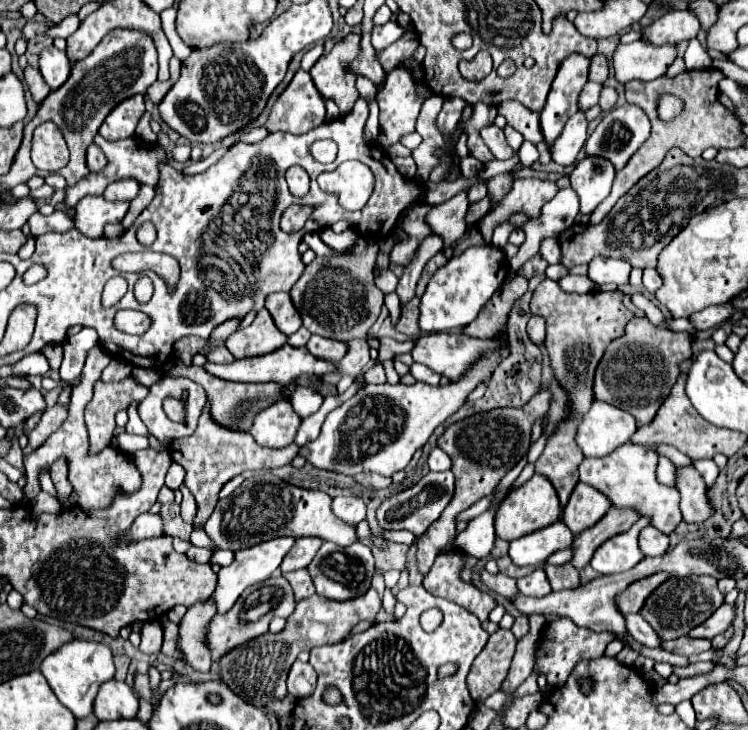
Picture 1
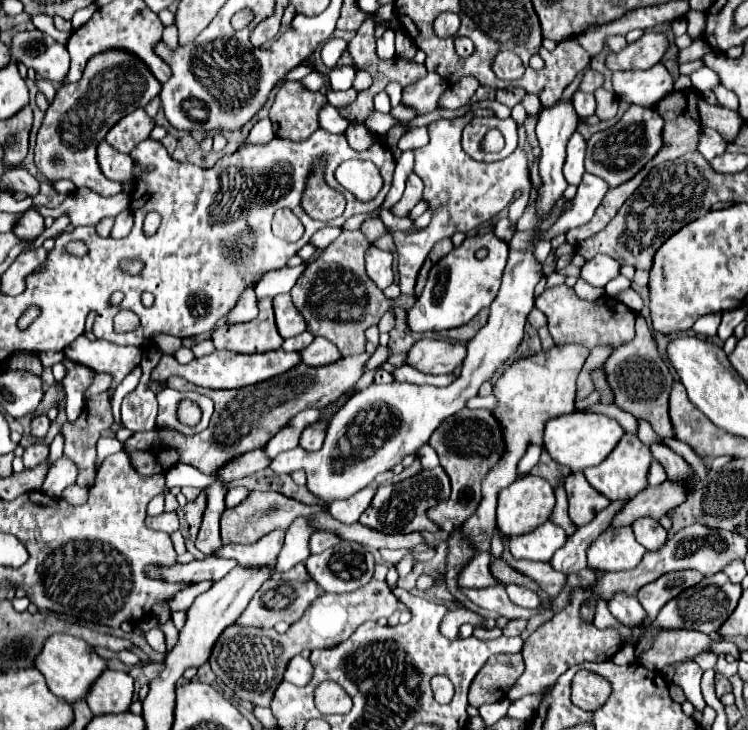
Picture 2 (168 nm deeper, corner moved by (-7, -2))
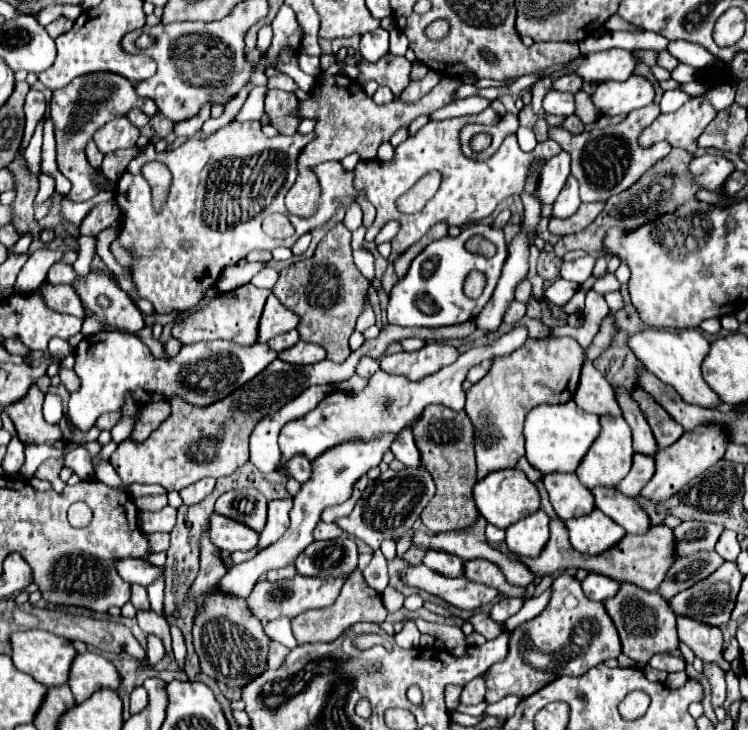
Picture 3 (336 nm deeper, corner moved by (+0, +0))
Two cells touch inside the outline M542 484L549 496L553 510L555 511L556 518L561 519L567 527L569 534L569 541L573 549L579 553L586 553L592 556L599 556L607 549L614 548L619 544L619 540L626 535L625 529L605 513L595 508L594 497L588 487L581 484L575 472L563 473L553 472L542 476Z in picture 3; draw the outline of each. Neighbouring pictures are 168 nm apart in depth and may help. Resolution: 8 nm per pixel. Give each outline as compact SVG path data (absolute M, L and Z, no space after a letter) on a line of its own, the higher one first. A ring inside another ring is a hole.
M575 472L548 473L542 476L542 484L548 493L556 518L564 522L596 509L591 491L579 482Z
M597 508L586 515L571 517L564 523L573 549L592 556L614 548L626 535L625 529Z

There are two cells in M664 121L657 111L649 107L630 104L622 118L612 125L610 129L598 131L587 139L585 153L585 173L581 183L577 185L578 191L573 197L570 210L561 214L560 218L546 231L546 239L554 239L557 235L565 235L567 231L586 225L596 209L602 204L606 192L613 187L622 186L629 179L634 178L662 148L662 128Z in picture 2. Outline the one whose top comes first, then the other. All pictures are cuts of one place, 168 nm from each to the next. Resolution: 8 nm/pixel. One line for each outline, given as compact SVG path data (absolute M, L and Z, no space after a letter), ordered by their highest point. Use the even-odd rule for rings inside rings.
M630 104L622 118L610 129L598 131L587 139L585 172L605 179L610 188L622 186L657 156L663 143L663 125L664 121L657 111Z
M585 172L581 183L577 185L578 191L573 197L573 204L570 210L561 214L560 218L546 231L546 239L554 239L557 235L565 235L567 231L586 225L596 209L602 204L606 192L610 190L607 181L596 175Z

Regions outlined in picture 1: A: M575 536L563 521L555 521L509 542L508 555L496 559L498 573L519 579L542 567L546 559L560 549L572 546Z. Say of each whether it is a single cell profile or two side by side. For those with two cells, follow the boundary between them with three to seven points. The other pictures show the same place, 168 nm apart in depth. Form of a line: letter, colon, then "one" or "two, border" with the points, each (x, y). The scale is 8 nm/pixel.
A: two, border (508, 555), (514, 564), (523, 567), (526, 565), (533, 565), (535, 567)

